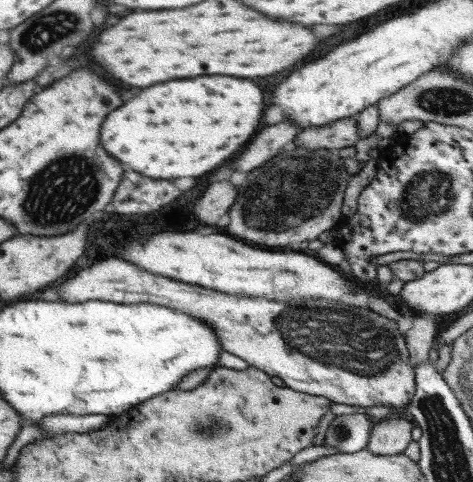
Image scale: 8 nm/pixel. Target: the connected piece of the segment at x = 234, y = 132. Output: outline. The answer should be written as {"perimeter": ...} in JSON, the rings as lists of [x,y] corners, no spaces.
{"perimeter":[[[225,75],[175,79],[167,83],[157,83],[153,87],[145,87],[125,105],[111,111],[105,123],[101,125],[99,139],[109,155],[113,155],[119,163],[127,165],[131,171],[137,171],[149,179],[199,177],[231,159],[249,141],[249,137],[257,131],[263,109],[263,91],[259,89],[259,85],[251,81]]]}

